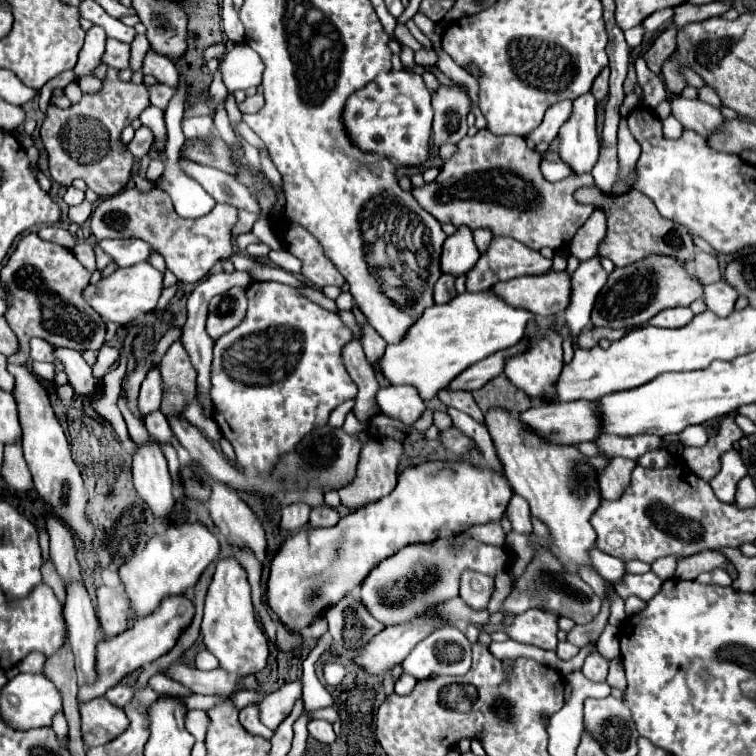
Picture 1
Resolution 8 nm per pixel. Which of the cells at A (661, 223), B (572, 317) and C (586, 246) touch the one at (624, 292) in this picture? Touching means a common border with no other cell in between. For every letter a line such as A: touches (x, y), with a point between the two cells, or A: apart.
A: touches (655, 254)
B: touches (595, 299)
C: apart

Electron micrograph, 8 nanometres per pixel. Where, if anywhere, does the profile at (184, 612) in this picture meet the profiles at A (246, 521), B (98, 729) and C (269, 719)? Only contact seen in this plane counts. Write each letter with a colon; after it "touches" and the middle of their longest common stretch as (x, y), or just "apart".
A: apart
B: touches (91, 699)
C: apart

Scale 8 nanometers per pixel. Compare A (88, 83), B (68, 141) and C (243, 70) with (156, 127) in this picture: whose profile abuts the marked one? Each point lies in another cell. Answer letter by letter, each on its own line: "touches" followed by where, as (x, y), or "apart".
A: apart
B: touches (144, 110)
C: apart

